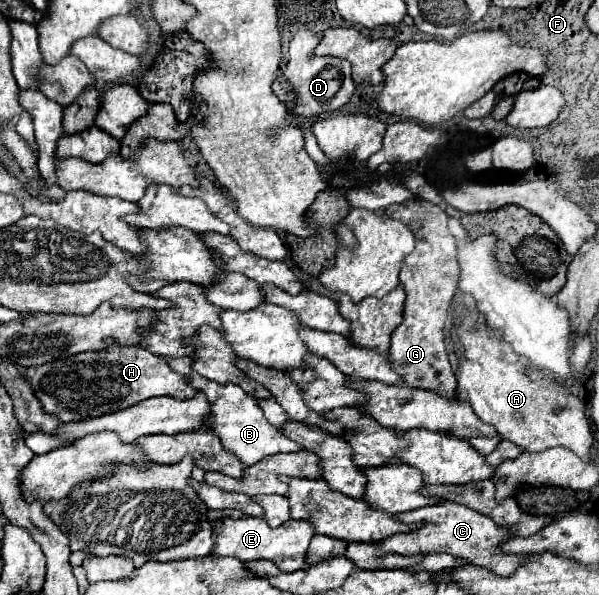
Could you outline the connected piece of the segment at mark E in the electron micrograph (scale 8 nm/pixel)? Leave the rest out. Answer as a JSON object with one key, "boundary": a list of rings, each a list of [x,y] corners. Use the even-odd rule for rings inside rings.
{"boundary":[[[223,518],[217,522],[213,528],[213,538],[215,538],[215,552],[211,558],[225,558],[225,556],[235,556],[239,560],[271,560],[279,570],[291,572],[291,570],[301,570],[305,566],[305,552],[309,546],[309,540],[313,536],[313,528],[305,520],[289,520],[285,526],[271,528],[263,518]]]}

